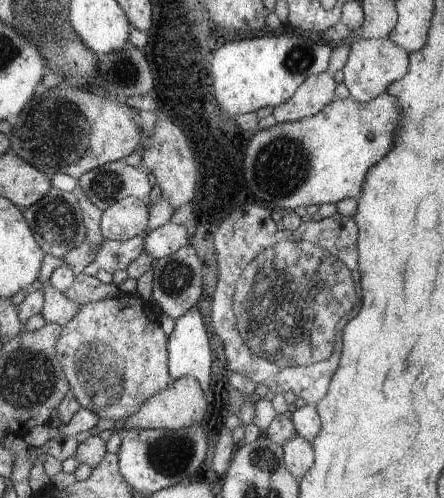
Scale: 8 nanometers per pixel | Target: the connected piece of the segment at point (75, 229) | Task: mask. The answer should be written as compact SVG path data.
M60 189L52 190L36 204L23 209L23 215L44 254L63 258L67 252L85 241L85 226L81 215L81 206L74 192Z

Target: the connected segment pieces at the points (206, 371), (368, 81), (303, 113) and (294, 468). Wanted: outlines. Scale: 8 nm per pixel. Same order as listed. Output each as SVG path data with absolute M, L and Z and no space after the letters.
M194 305L186 314L176 319L176 323L167 342L168 366L172 380L180 377L189 376L195 378L207 394L210 388L210 378L212 378L212 350L210 340L206 333L204 320L200 315L200 310Z
M388 39L350 40L351 49L347 63L344 65L344 84L349 96L359 103L367 103L378 95L387 92L387 88L398 79L404 78L409 71L409 53L401 46Z
M327 70L310 75L290 97L290 100L273 108L278 123L287 123L318 114L329 105L336 96L334 90L338 84Z
M296 434L294 438L286 441L283 446L286 468L296 480L301 478L314 466L315 450L312 443Z

